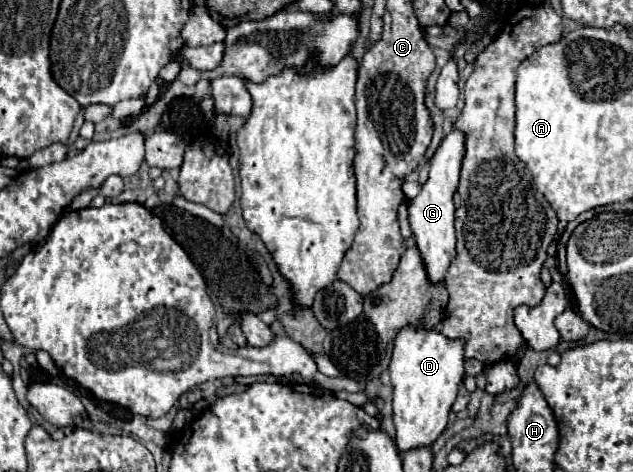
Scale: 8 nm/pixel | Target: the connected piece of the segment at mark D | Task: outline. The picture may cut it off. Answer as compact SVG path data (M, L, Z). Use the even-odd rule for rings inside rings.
M405 327L399 331L393 347L393 357L389 363L391 383L393 383L393 423L395 423L395 439L397 449L401 453L419 449L419 447L431 447L439 435L445 431L449 421L451 405L457 397L457 385L465 377L463 369L463 341L449 341L445 335L437 331L417 331L413 327Z

